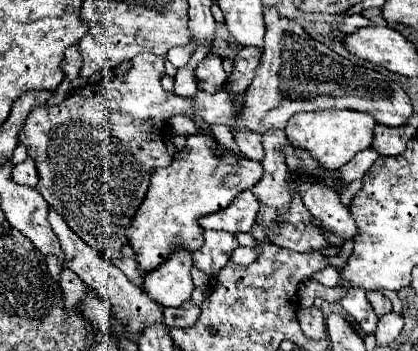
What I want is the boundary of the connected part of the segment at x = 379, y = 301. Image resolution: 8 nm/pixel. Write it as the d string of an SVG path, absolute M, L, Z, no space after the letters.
M370 292L370 294L368 294L368 300L370 300L370 304L372 304L376 316L384 316L384 314L392 312L390 300L388 300L386 296L382 296L380 292Z

